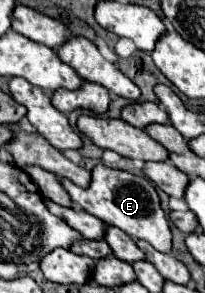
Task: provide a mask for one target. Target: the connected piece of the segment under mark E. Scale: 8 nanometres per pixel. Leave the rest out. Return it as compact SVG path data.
M97 164L91 172L91 184L89 188L79 188L67 178L61 178L61 186L67 190L67 194L73 200L73 206L97 216L109 226L117 226L123 232L127 232L131 238L143 238L147 240L155 250L169 252L171 250L171 230L165 218L165 212L161 210L159 196L155 192L155 186L145 176L135 176L131 172L115 170L105 164Z

